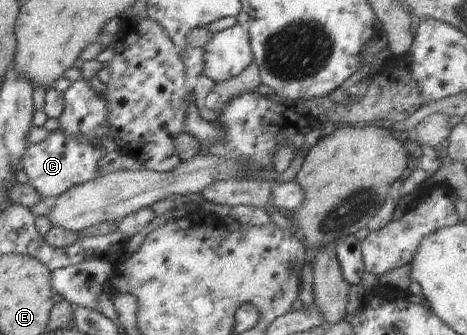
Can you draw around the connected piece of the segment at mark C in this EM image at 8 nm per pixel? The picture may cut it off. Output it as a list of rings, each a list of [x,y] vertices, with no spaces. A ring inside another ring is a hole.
[[[60,129],[50,132],[46,140],[30,144],[24,152],[21,166],[28,175],[28,185],[35,188],[43,198],[57,198],[71,187],[99,177],[98,161],[105,151],[100,145],[85,144],[69,138]]]

